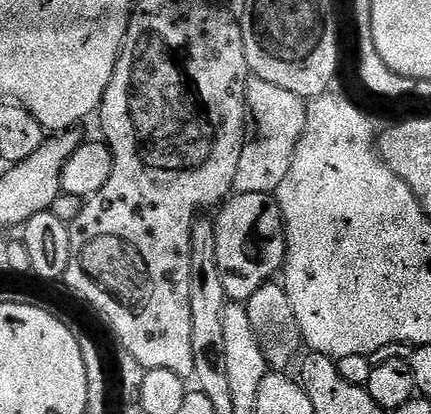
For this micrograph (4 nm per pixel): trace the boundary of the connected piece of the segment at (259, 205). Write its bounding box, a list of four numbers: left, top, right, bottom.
[216,194,284,303]

